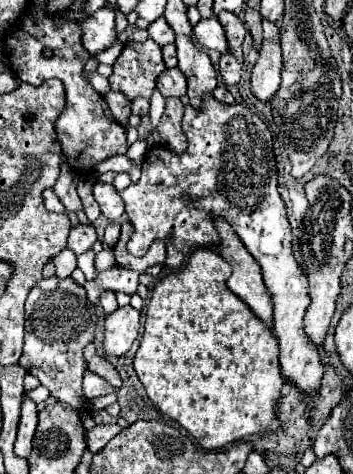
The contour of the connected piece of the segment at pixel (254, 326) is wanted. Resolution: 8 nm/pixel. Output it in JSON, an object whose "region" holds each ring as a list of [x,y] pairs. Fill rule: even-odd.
{"region":[[[198,249],[194,251],[194,255],[190,257],[188,265],[180,271],[180,273],[172,273],[168,277],[164,277],[162,281],[156,283],[156,287],[150,293],[150,303],[148,303],[148,311],[146,311],[146,325],[144,325],[144,335],[140,341],[140,347],[136,351],[134,357],[134,369],[138,379],[142,381],[142,385],[146,387],[146,393],[150,397],[150,401],[158,407],[158,411],[162,415],[168,415],[170,419],[178,421],[186,431],[190,431],[194,435],[194,439],[204,447],[204,449],[220,449],[228,443],[234,443],[242,437],[248,435],[266,435],[266,433],[274,433],[280,427],[280,417],[278,417],[278,401],[282,399],[282,385],[286,383],[280,371],[280,363],[278,363],[278,341],[272,335],[272,331],[248,309],[248,305],[244,301],[240,301],[228,287],[226,287],[226,279],[230,277],[232,267],[214,251],[210,249]]]}

